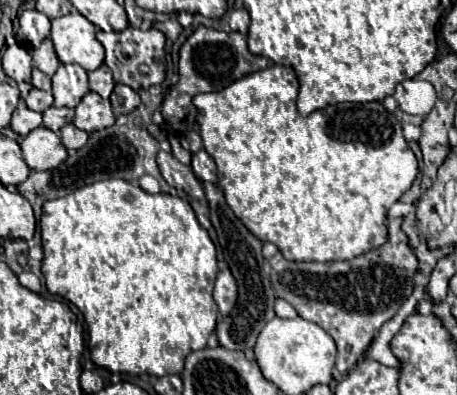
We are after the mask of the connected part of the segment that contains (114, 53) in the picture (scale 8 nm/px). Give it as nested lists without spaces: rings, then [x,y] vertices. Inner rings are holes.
[[[128,27],[120,33],[112,31],[112,33],[104,33],[104,31],[98,31],[96,39],[104,45],[106,49],[106,65],[110,67],[110,71],[114,73],[114,79],[116,83],[124,83],[132,89],[148,89],[150,85],[158,85],[164,81],[166,77],[166,65],[164,65],[164,51],[162,51],[162,45],[166,43],[166,37],[162,31],[158,29],[148,29],[148,31],[142,31],[142,29],[134,29],[134,27]],[[140,65],[146,65],[150,69],[148,75],[142,75],[138,71]]]

